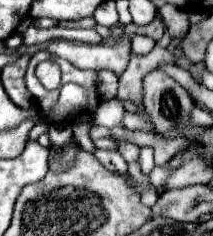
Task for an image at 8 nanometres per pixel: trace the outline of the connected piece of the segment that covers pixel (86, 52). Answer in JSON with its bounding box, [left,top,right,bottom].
[47,17,162,75]

